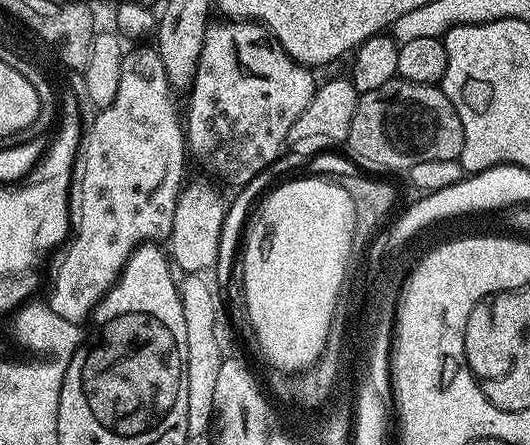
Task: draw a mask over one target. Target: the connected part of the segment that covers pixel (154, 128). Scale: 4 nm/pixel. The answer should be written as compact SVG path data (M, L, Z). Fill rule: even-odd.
M143 43L124 52L116 98L109 107L98 110L91 125L89 121L86 126L81 142L81 172L77 177L79 222L76 225L74 222L73 236L66 246L67 254L55 273L55 294L49 298L51 309L57 311L61 319L69 319L69 323L82 326L90 318L95 306L114 287L135 249L140 245L162 242L171 233L174 208L185 184L185 125L181 120L180 106L179 109L175 106L175 97L176 90L169 83L158 48L151 46L150 49L147 43Z

